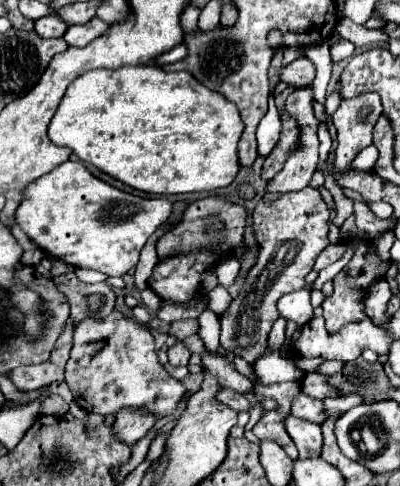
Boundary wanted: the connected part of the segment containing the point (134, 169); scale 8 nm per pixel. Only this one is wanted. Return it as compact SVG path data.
M122 66L118 70L90 70L66 90L48 136L108 176L148 194L216 192L228 188L238 170L238 140L244 124L234 102L208 90L190 72L164 72L156 66Z

